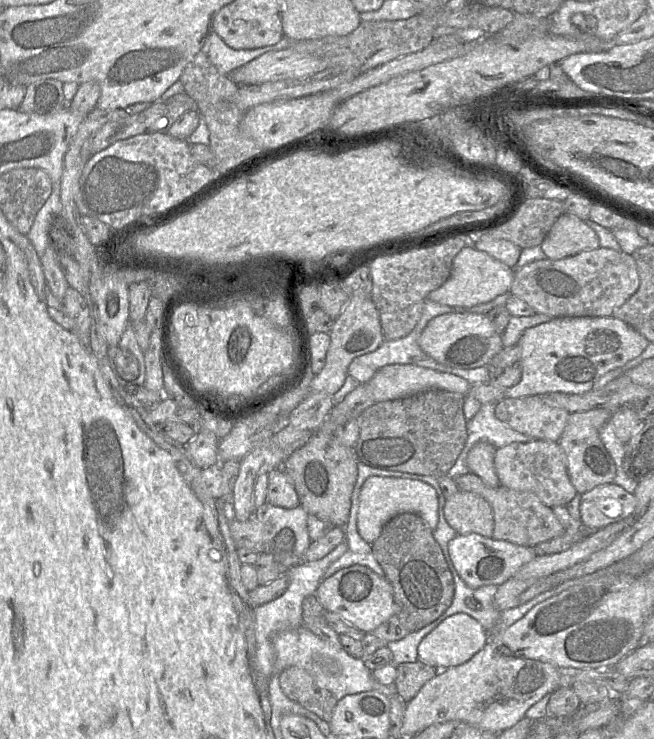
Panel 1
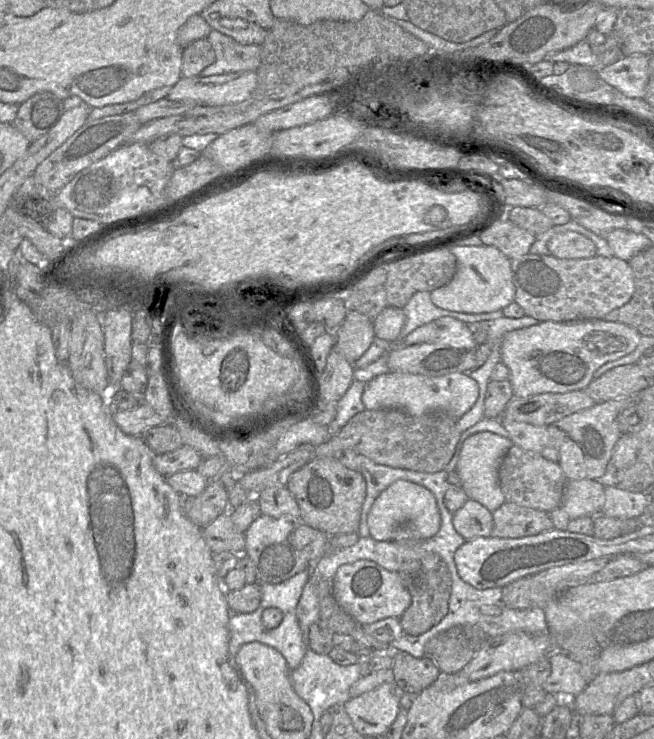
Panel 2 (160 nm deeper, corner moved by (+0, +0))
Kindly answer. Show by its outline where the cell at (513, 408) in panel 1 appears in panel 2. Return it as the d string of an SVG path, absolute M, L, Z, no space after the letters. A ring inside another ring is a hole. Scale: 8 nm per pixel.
M502 419L500 421L509 432L513 444L524 450L537 453L551 462L558 463L557 445L550 437L547 427Z

